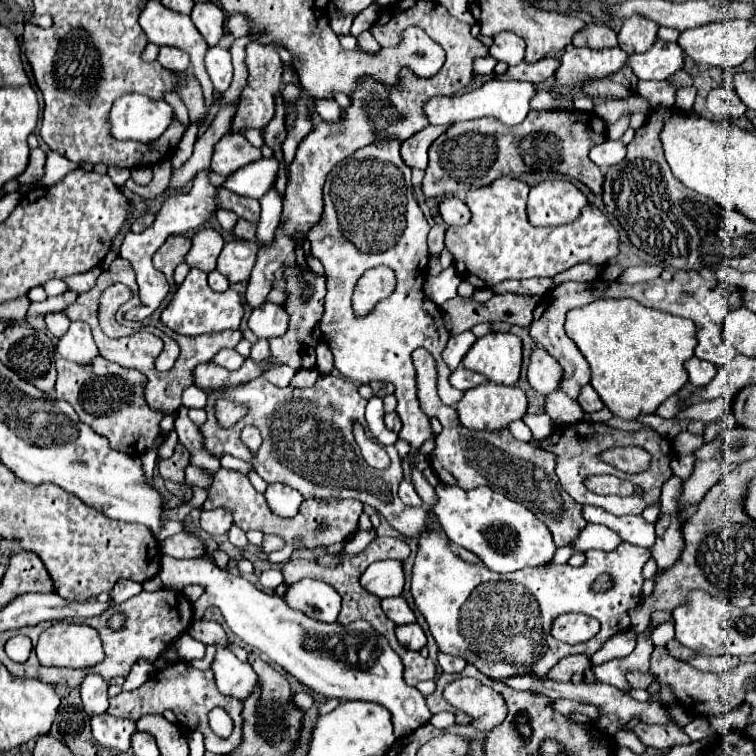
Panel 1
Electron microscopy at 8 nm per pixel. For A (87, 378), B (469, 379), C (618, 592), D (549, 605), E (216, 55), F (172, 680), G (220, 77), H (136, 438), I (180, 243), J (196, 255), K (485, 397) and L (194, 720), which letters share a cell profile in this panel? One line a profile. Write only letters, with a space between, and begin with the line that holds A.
A H
B
C D
E G
F L
I
J
K

